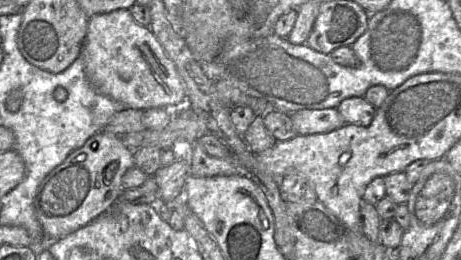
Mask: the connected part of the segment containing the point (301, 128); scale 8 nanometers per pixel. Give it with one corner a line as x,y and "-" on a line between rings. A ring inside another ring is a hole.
336,108
298,110
289,116
298,135
324,134
345,125

